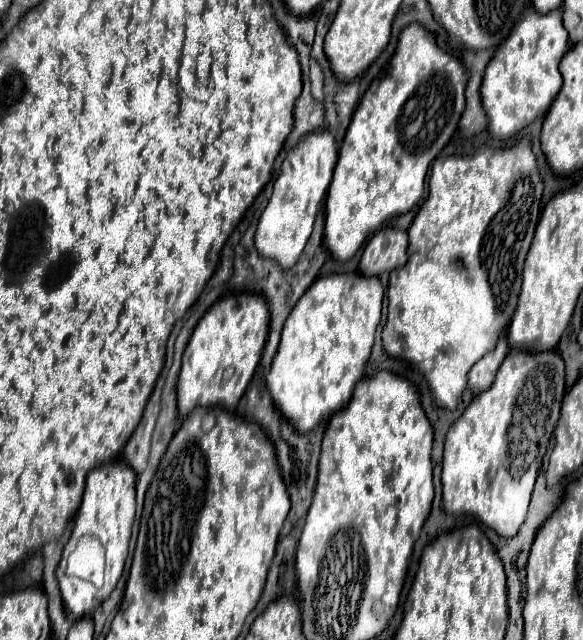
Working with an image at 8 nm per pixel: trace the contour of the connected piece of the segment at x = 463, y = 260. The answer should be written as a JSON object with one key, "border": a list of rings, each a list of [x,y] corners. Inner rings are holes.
{"border":[[[523,138],[521,142],[517,142],[511,148],[492,148],[489,146],[480,146],[473,153],[462,156],[449,156],[437,158],[433,162],[433,170],[431,170],[431,180],[429,180],[429,196],[423,202],[423,206],[419,208],[413,224],[409,226],[409,262],[401,268],[395,268],[395,276],[391,272],[389,276],[389,306],[387,306],[387,324],[383,328],[383,348],[391,358],[399,358],[399,360],[407,360],[409,364],[413,364],[429,382],[429,390],[433,396],[435,406],[439,408],[447,408],[453,410],[459,402],[459,396],[463,394],[465,386],[467,386],[467,372],[471,370],[471,366],[485,356],[487,352],[493,350],[493,346],[497,344],[501,332],[507,330],[511,316],[517,308],[517,298],[521,292],[521,276],[523,276],[523,264],[535,234],[535,226],[541,214],[541,192],[543,192],[543,180],[537,172],[537,164],[535,164],[535,156],[531,152],[531,142],[527,138]]]}

